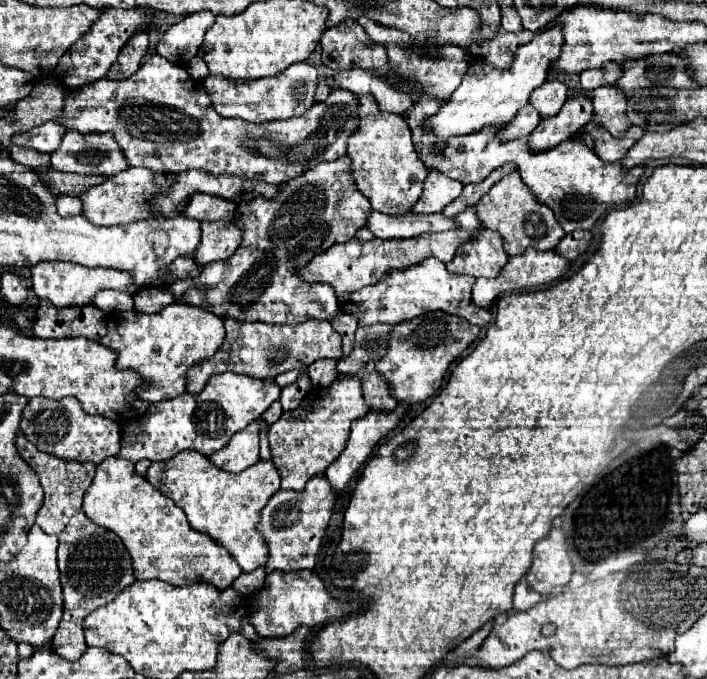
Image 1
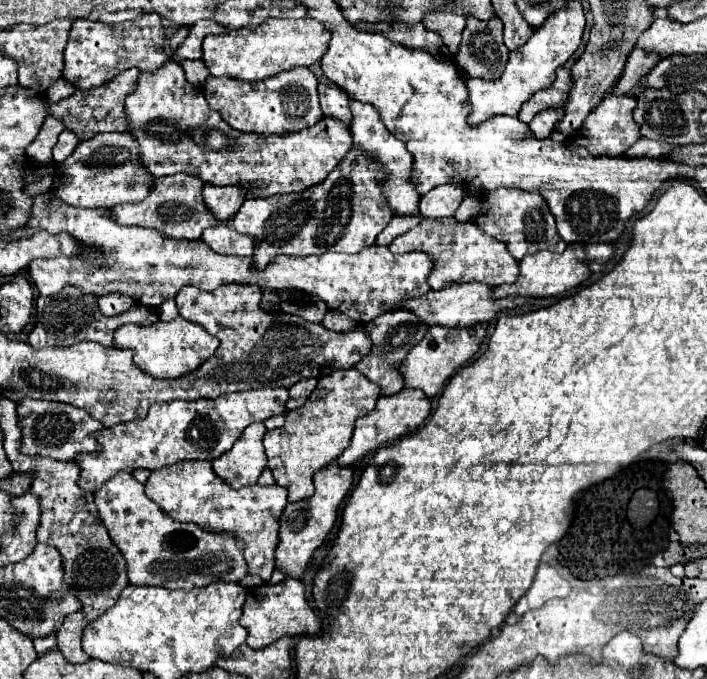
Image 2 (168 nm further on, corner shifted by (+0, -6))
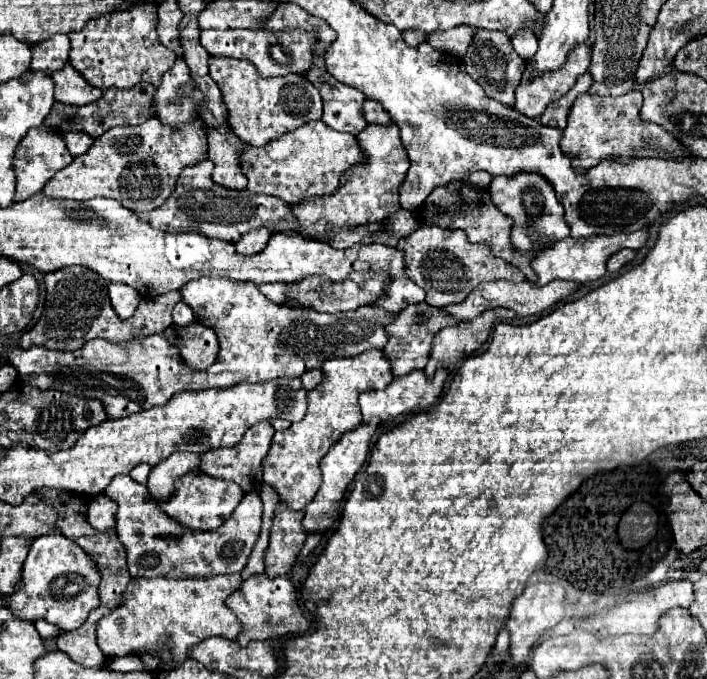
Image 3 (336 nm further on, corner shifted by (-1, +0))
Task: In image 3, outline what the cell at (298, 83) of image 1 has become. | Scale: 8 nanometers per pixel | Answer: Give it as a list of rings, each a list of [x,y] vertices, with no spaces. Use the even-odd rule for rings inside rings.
[[[217,56],[209,58],[209,72],[223,94],[229,112],[227,124],[243,142],[263,146],[269,140],[275,140],[285,132],[297,130],[311,120],[321,120],[323,104],[319,90],[307,80],[305,74],[263,78],[257,74],[255,66],[247,60],[217,58]]]

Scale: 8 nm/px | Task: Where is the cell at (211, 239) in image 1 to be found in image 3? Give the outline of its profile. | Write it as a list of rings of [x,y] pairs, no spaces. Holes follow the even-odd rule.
[[[267,228],[249,230],[239,242],[233,242],[235,252],[239,252],[239,254],[257,254],[265,248],[269,236],[271,236],[271,232]]]

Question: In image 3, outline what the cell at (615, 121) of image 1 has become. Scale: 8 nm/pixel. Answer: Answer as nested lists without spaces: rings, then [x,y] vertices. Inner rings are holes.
[[[631,90],[617,98],[603,98],[581,94],[571,106],[567,128],[563,130],[561,148],[575,158],[573,166],[577,170],[589,170],[597,166],[603,158],[683,158],[689,156],[687,148],[677,142],[669,132],[653,122],[643,122],[639,110],[643,106],[643,96],[639,90]]]

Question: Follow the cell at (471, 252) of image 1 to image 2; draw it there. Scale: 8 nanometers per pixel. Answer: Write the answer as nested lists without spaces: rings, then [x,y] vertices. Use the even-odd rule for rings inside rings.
[[[454,218],[446,220],[422,220],[410,232],[398,236],[390,244],[390,252],[426,252],[434,260],[430,274],[430,290],[442,290],[446,284],[464,284],[464,282],[484,282],[490,286],[514,284],[518,278],[518,262],[510,256],[508,248],[494,240],[492,236],[478,230],[476,224],[460,224]]]

